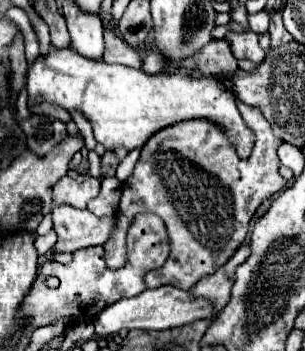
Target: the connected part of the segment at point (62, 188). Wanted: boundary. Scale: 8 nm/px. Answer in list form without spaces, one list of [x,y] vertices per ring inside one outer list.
[[[65,176],[53,186],[53,204],[69,204],[73,208],[87,208],[87,202],[99,194],[101,180],[87,176],[83,182],[77,182],[71,176]]]

